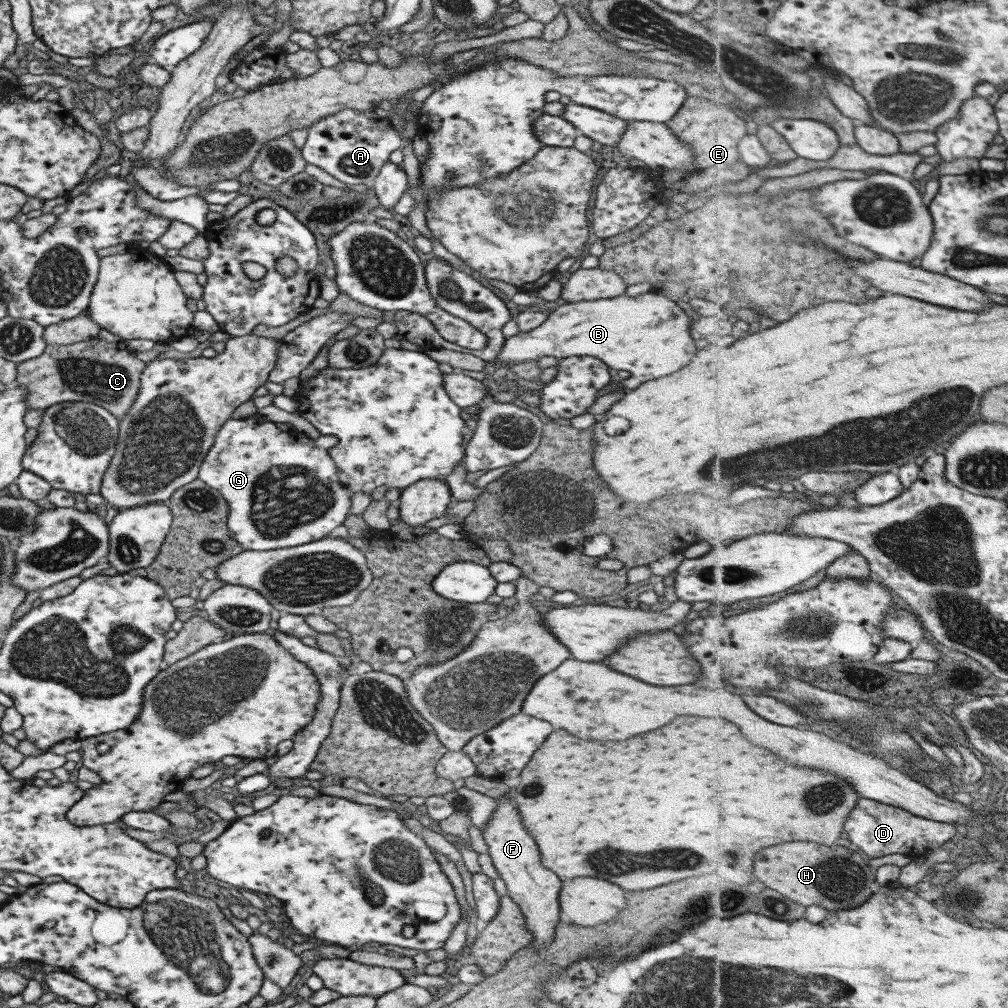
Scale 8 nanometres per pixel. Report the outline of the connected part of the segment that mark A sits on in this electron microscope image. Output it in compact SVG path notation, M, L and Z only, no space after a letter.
M376 106L368 110L345 108L310 126L307 141L301 148L302 158L306 159L307 164L314 164L314 166L322 168L344 184L366 184L366 186L372 187L374 178L378 176L380 169L389 161L390 154L397 148L403 148L403 139L391 127L389 119L376 115L375 109Z

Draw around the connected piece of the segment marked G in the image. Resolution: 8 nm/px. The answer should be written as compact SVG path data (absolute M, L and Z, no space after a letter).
M260 414L246 417L245 419L230 418L220 427L220 430L216 433L214 444L210 447L203 463L200 465L198 479L204 481L208 486L211 486L212 489L218 490L224 497L224 500L229 504L227 525L233 537L236 539L236 542L240 543L243 550L276 550L322 540L333 534L334 528L343 524L351 511L350 498L352 494L350 489L340 482L338 470L333 458L329 455L329 451L316 446L314 439L306 437L302 432L282 431L276 426L275 422L264 420Z

